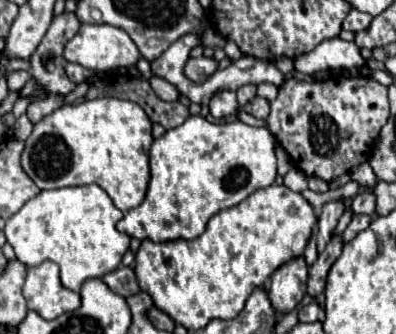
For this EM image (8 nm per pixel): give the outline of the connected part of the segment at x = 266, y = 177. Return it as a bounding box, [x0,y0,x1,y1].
[117,117,277,243]

